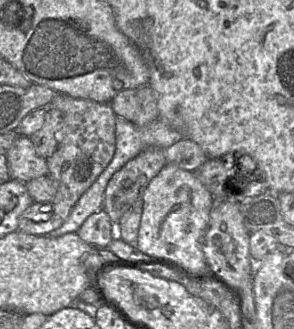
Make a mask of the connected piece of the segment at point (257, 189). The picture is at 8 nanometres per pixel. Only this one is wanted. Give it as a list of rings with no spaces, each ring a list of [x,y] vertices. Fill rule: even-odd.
[[[244,154],[239,165],[236,165],[236,158],[207,159],[193,171],[211,193],[213,200],[240,203],[269,191],[264,174],[254,160]],[[241,165],[245,166],[245,172],[241,171]]]

